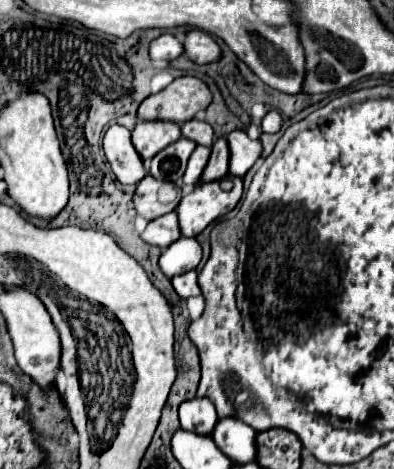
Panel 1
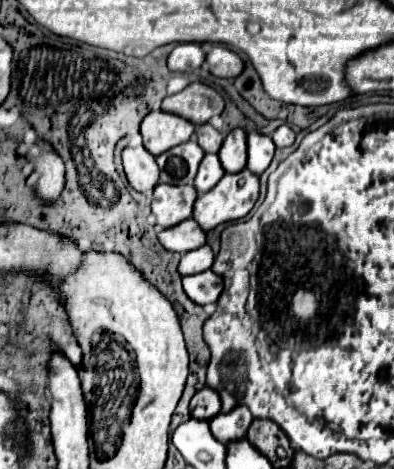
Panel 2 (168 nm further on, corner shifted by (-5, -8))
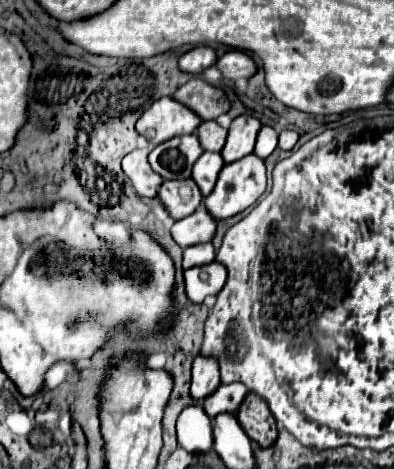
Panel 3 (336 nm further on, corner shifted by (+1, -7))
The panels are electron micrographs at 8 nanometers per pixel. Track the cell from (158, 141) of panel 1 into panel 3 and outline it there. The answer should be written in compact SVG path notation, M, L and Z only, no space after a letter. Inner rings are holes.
M162 97L140 115L136 131L154 145L160 145L172 137L194 133L200 121L202 119L188 107L176 103L172 97Z

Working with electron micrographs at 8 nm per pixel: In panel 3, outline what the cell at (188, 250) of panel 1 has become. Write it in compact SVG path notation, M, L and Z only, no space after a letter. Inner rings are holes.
M202 243L202 245L192 245L184 249L182 255L182 267L190 269L190 267L198 267L198 265L208 265L214 261L214 247L212 243Z

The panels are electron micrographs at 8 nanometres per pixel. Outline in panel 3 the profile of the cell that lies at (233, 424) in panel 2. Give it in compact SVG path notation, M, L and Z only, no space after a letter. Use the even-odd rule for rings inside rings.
M230 383L230 387L218 387L208 399L204 399L204 411L210 419L216 419L220 413L236 415L248 389L242 383Z

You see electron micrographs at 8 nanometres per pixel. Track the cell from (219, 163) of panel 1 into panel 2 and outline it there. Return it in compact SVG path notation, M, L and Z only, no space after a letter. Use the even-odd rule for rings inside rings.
M234 128L226 136L226 140L224 140L224 144L222 144L220 152L218 152L220 162L226 168L226 172L232 172L234 174L234 172L246 168L246 160L248 160L246 148L248 148L246 146L246 130Z

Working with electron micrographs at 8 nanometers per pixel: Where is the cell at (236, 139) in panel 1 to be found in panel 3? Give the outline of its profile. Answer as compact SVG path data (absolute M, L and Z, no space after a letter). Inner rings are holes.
M262 127L258 131L258 139L256 139L256 147L254 147L254 153L260 157L260 159L266 159L278 145L278 133L272 129L272 127Z

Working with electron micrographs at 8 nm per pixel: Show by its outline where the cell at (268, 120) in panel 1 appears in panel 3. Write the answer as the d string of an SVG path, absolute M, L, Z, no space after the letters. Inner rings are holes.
M284 129L284 131L280 133L280 139L278 139L278 147L280 147L280 149L284 149L284 151L288 151L288 149L292 149L292 147L296 145L298 137L300 137L300 135L298 135L296 131Z

